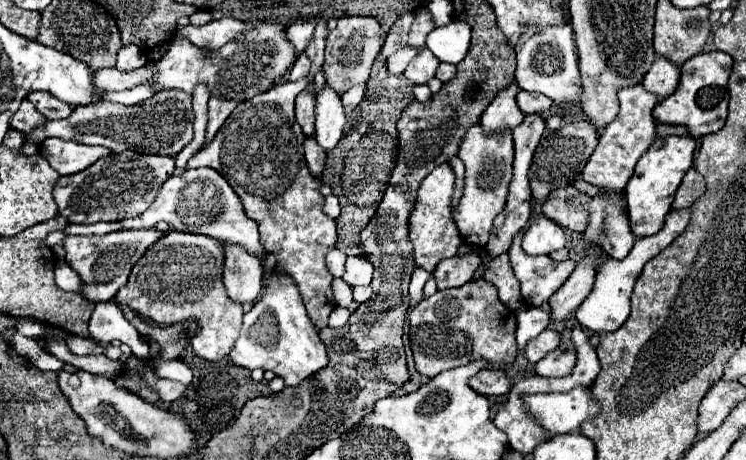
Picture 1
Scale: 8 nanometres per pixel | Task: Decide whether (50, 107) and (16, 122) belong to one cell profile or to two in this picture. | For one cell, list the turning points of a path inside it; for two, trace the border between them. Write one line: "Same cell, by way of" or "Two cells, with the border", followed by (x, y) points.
Two cells, with the border (27, 98), (37, 108), (37, 111), (39, 111), (39, 113), (41, 113), (43, 117), (46, 117), (46, 120)

